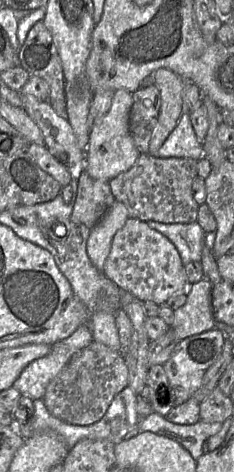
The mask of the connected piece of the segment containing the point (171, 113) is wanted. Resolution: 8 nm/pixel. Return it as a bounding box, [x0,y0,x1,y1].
[148,68,185,153]

